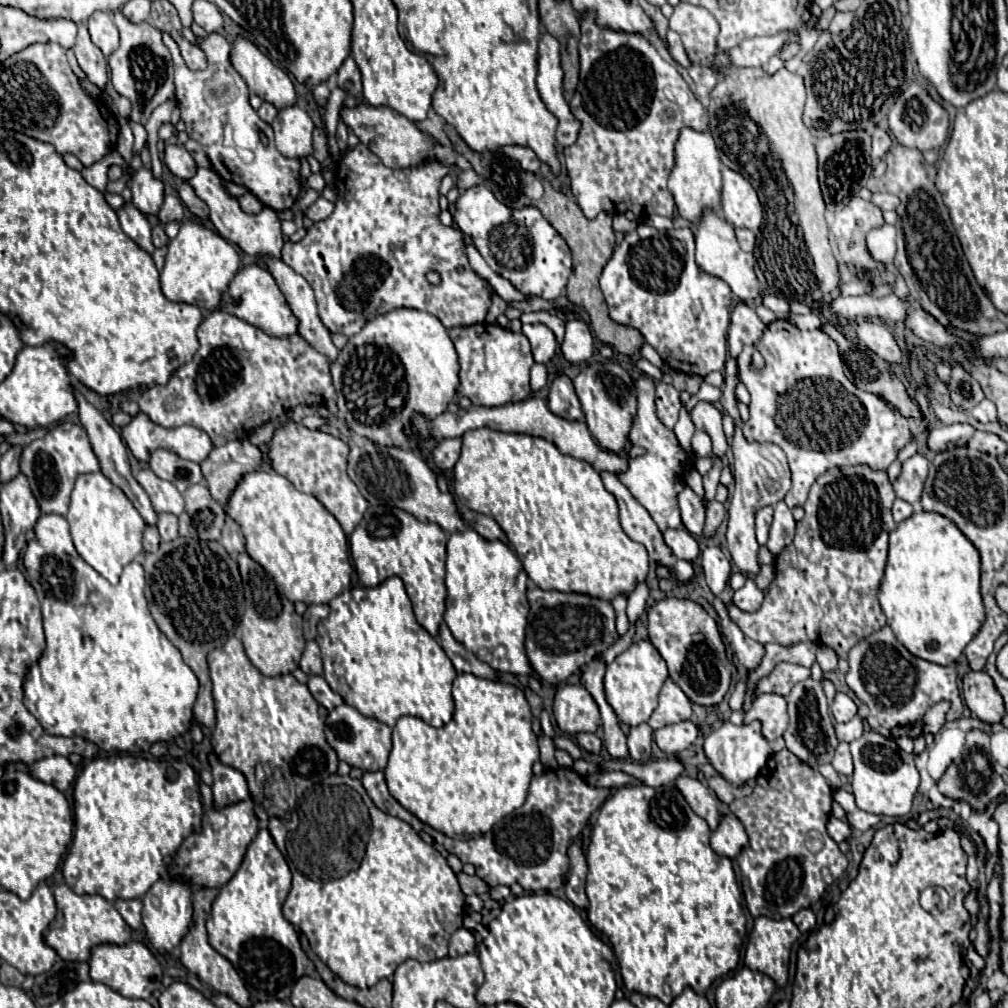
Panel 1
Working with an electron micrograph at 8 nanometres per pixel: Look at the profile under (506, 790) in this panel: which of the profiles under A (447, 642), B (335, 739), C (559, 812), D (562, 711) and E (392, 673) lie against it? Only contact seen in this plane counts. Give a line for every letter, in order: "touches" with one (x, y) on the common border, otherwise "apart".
A: touches (477, 676)
B: touches (390, 749)
C: touches (439, 830)
D: apart
E: touches (427, 722)

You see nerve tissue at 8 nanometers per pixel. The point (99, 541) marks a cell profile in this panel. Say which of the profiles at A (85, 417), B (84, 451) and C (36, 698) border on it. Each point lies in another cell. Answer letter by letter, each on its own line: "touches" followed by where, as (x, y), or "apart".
A: touches (125, 495)
B: touches (73, 488)
C: touches (87, 562)

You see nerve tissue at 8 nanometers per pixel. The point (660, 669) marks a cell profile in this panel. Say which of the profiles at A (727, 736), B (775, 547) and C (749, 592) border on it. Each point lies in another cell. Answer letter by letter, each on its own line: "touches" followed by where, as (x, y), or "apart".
A: apart
B: apart
C: apart

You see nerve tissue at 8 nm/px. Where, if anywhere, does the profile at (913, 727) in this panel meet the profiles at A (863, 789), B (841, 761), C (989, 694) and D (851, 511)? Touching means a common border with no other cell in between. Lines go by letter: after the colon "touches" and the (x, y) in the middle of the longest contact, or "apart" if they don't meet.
A: touches (880, 734)
B: apart
C: touches (961, 696)
D: touches (864, 638)

